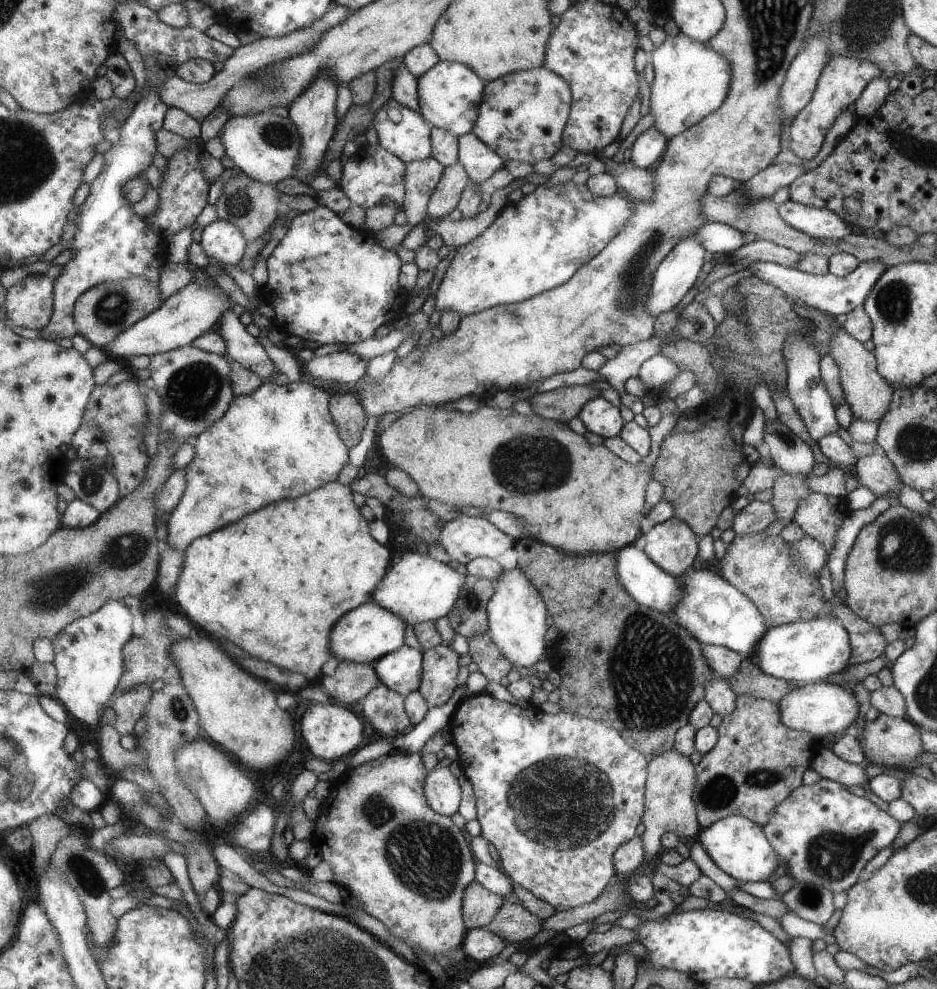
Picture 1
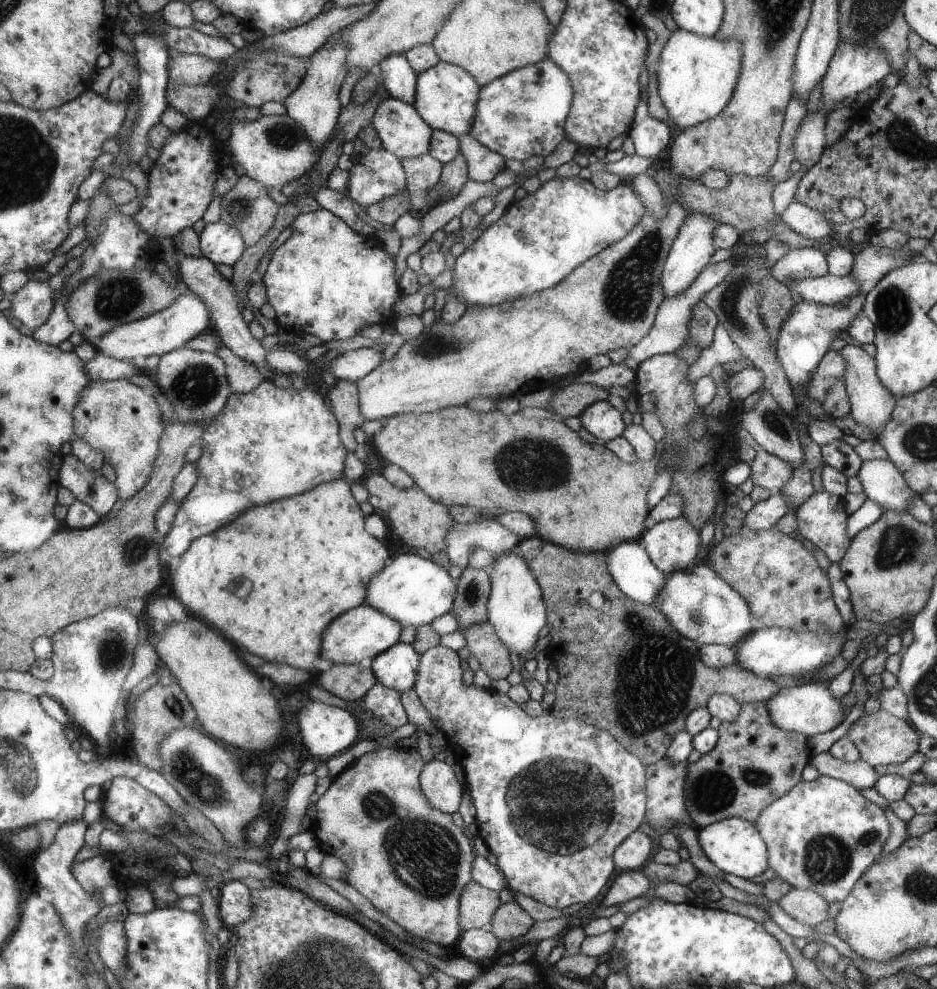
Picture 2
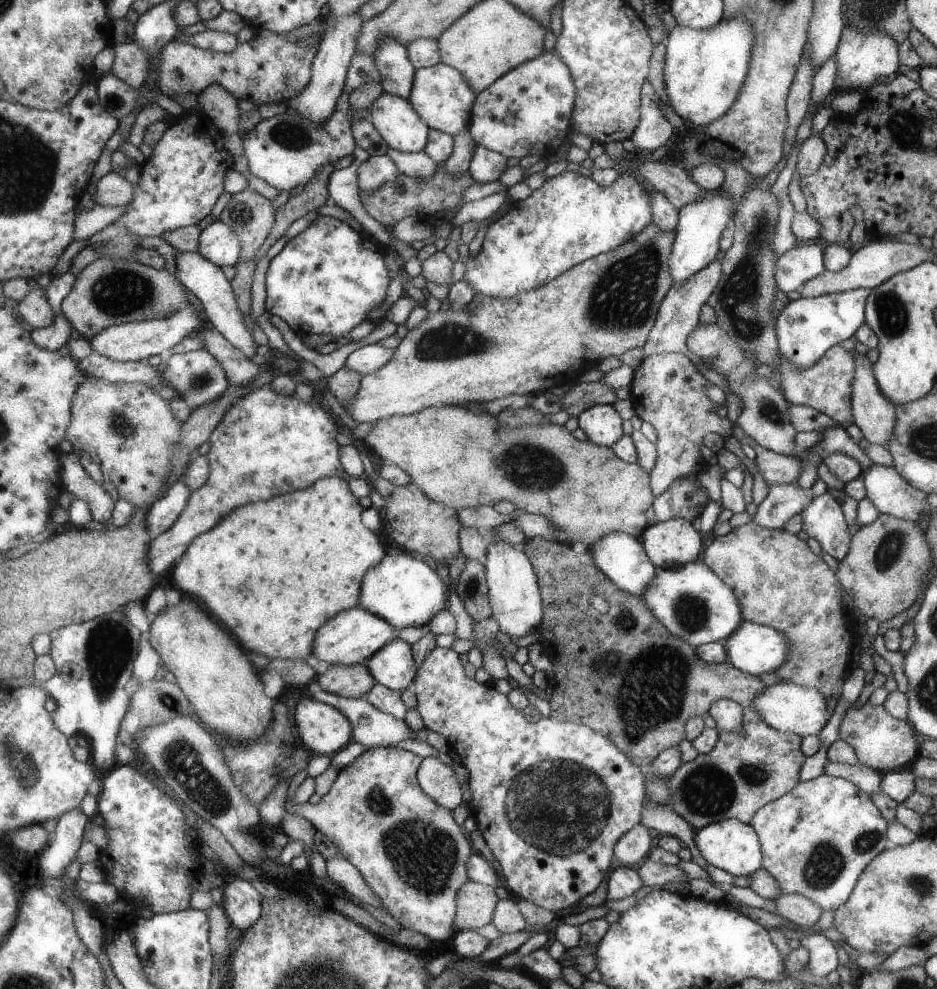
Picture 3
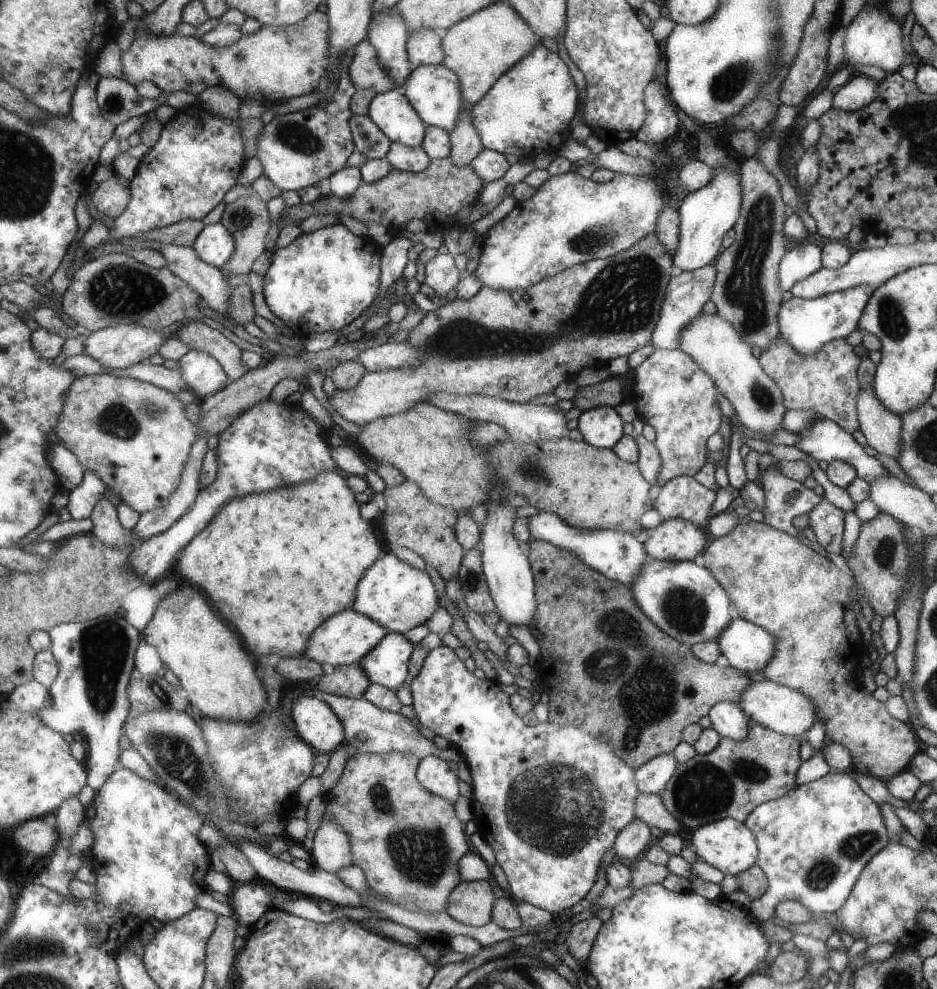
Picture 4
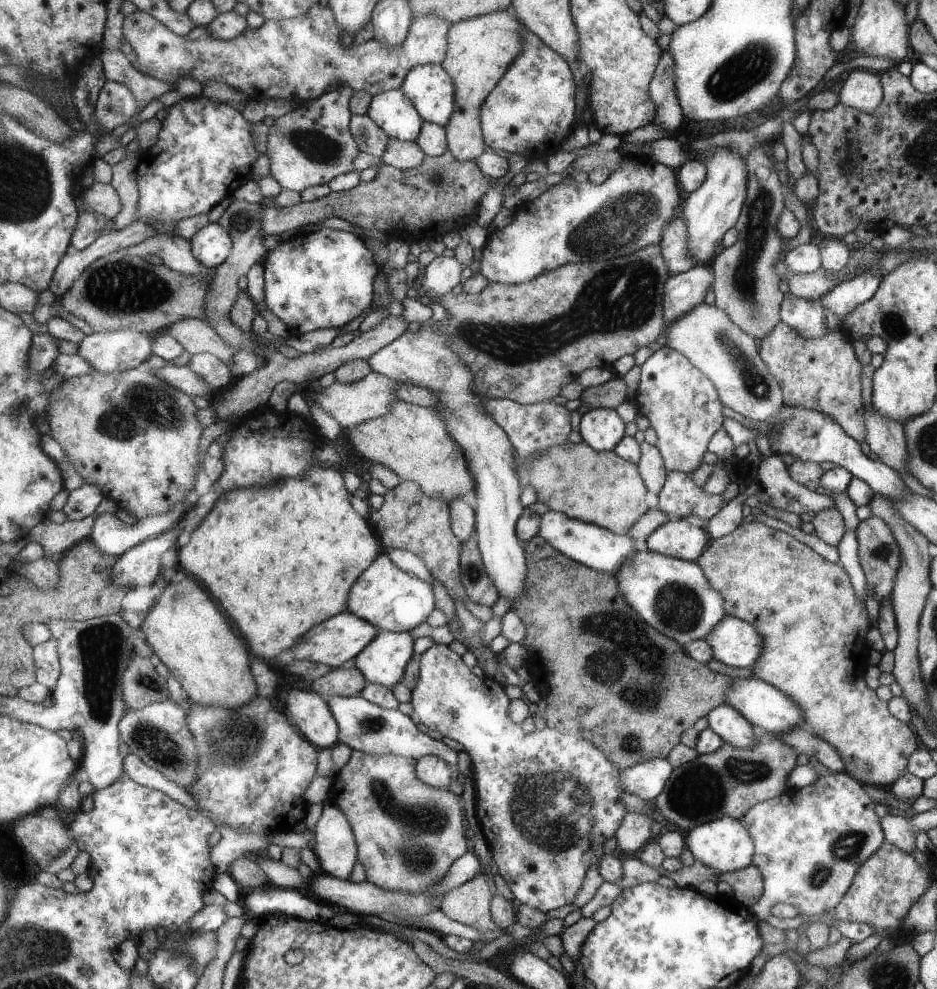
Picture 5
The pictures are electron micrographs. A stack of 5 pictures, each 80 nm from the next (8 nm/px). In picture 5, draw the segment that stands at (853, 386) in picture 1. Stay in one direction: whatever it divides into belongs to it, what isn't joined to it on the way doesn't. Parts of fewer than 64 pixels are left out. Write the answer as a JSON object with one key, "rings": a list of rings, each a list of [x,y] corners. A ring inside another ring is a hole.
{"rings":[[[872,407],[866,413],[866,437],[864,441],[870,451],[877,455],[879,462],[891,470],[908,472],[907,442],[900,422],[877,414]]]}

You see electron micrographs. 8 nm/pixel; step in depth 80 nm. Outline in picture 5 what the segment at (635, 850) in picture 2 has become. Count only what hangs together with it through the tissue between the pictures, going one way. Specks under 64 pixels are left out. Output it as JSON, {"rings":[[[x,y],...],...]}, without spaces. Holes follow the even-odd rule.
{"rings":[[[625,813],[614,834],[617,848],[623,852],[639,850],[653,836],[649,831],[652,821],[645,813]]]}

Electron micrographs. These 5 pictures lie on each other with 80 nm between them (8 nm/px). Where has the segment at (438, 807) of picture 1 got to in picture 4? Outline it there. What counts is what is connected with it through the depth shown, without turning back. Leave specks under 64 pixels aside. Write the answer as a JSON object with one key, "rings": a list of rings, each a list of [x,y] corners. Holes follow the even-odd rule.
{"rings":[[[429,755],[420,762],[418,778],[427,790],[449,802],[454,802],[459,795],[456,774],[449,769],[445,759],[437,755]]]}

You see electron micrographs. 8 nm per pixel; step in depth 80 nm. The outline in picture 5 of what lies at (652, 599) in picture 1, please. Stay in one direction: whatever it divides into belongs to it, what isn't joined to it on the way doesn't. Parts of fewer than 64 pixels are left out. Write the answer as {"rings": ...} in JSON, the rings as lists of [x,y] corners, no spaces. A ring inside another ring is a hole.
{"rings":[[[547,511],[540,515],[537,535],[564,555],[568,555],[570,559],[580,562],[591,570],[613,576],[618,572],[621,563],[640,548],[640,542],[634,541],[627,535],[616,535],[593,523],[581,522],[579,519],[569,518],[555,511]]]}

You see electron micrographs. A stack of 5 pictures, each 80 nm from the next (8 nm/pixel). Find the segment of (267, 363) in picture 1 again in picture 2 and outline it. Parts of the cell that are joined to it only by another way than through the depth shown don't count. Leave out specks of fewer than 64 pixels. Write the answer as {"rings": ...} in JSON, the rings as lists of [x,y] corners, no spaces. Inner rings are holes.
{"rings":[[[186,255],[179,259],[179,274],[182,281],[193,293],[198,294],[208,309],[212,311],[212,329],[220,336],[220,340],[227,345],[231,350],[235,351],[241,358],[256,364],[258,367],[265,364],[265,348],[263,344],[251,334],[249,324],[245,322],[241,310],[239,310],[239,301],[236,297],[236,288],[233,282],[223,278],[221,272],[217,270],[216,264],[207,257],[201,255],[191,256]]]}

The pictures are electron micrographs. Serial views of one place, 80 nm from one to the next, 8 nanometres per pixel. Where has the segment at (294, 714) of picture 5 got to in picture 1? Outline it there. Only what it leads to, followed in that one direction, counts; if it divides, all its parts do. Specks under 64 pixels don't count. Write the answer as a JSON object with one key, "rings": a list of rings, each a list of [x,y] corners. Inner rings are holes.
{"rings":[[[315,703],[303,714],[300,722],[300,732],[306,741],[310,752],[318,758],[325,761],[335,762],[353,754],[363,738],[365,738],[365,722],[364,718],[357,716],[351,712],[350,706],[342,706],[340,703]]]}

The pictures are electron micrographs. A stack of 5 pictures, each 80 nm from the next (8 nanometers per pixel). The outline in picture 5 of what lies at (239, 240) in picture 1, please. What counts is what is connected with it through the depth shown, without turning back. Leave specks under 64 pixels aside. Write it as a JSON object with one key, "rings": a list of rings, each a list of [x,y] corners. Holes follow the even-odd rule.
{"rings":[[[218,222],[199,229],[190,241],[195,258],[209,269],[221,266],[231,256],[234,245],[229,231]]]}

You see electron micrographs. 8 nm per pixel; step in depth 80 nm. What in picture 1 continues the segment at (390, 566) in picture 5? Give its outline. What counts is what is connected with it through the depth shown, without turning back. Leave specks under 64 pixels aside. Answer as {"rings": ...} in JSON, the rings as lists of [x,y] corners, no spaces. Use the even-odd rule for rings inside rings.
{"rings":[[[408,552],[390,567],[385,578],[377,585],[372,600],[398,614],[411,626],[417,622],[436,621],[452,609],[464,578],[429,555]]]}

